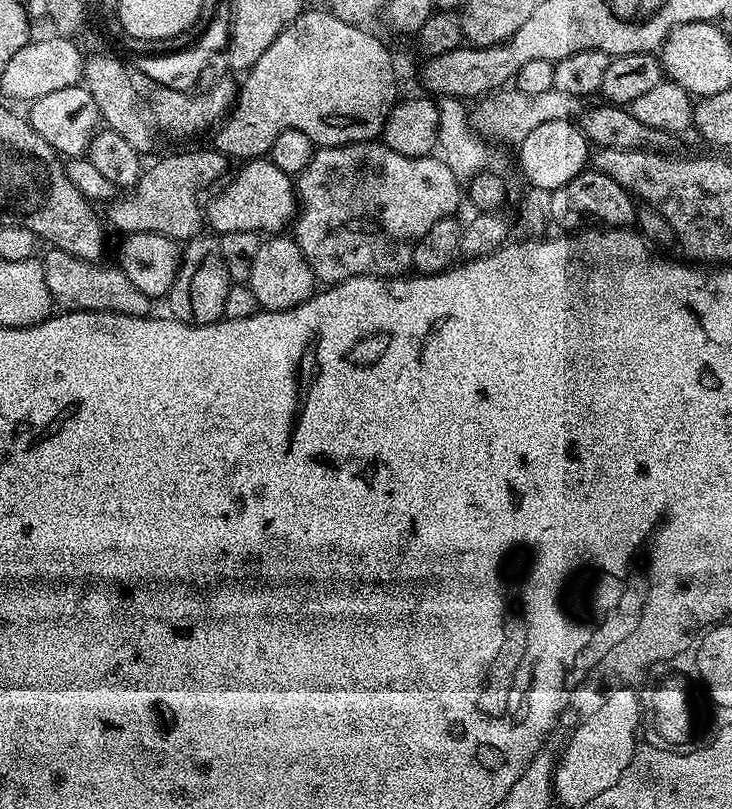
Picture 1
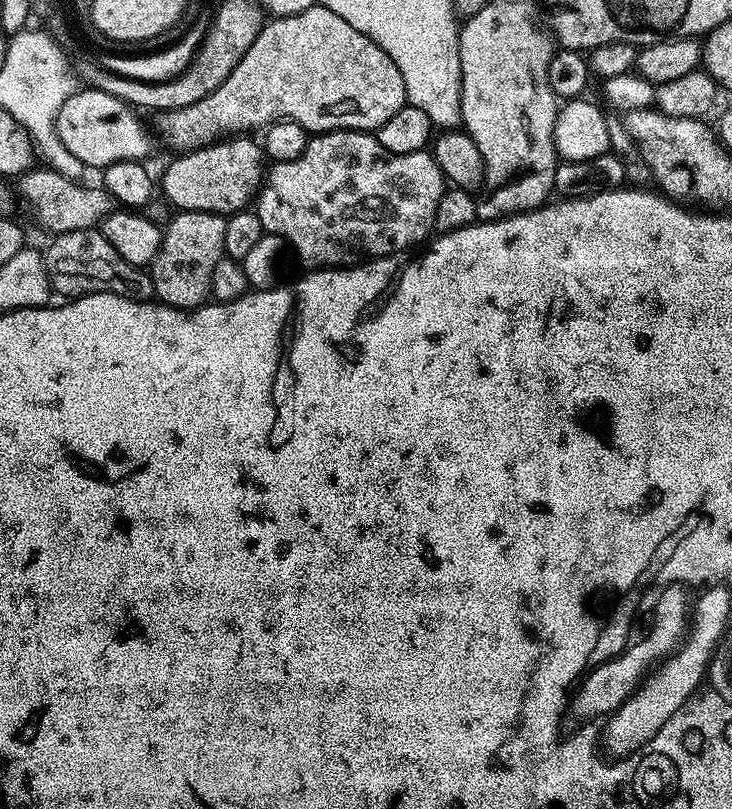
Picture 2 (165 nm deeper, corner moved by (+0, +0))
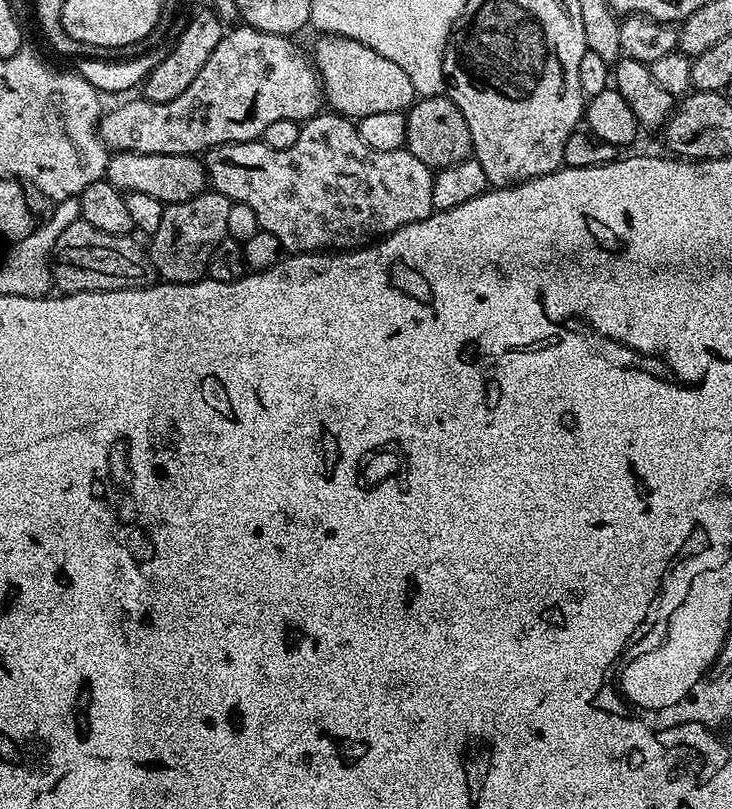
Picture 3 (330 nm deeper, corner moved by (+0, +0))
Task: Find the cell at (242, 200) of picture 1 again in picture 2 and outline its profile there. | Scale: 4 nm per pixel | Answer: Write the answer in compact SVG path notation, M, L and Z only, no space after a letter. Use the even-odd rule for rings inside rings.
M244 134L221 139L204 148L185 151L177 160L164 168L164 177L159 177L158 188L173 204L173 209L182 212L219 212L231 214L247 209L253 203L262 183L262 148Z

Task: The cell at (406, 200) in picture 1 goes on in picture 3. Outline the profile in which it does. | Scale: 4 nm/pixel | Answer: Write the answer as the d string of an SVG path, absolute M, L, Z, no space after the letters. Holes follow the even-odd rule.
M331 110L325 111L323 114L317 114L310 120L303 121L300 124L298 142L294 142L294 146L290 146L286 150L274 150L260 140L247 140L237 144L219 144L217 148L209 148L207 152L203 153L202 163L207 183L215 191L222 193L223 196L227 196L229 200L237 204L250 206L250 210L254 210L254 214L258 214L258 222L261 229L274 234L274 238L278 238L281 249L288 254L351 252L389 236L389 234L396 232L402 226L425 220L434 211L432 206L432 199L434 198L433 169L426 167L422 162L418 162L418 158L414 158L414 154L410 154L407 147L399 148L398 150L374 150L374 146L366 146L366 142L362 142L362 134L359 127L349 117L339 115Z

